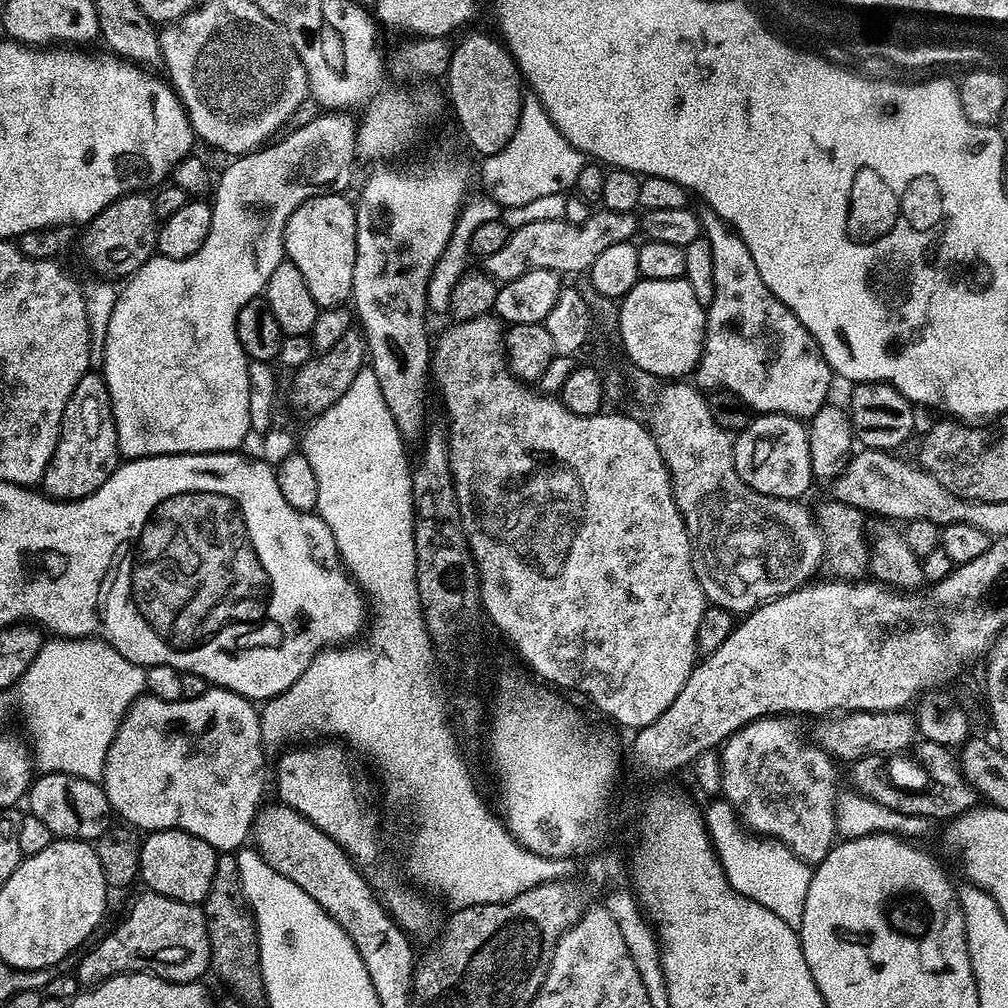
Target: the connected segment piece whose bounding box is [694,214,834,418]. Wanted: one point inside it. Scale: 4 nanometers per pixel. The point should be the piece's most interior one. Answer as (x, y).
(754, 346)

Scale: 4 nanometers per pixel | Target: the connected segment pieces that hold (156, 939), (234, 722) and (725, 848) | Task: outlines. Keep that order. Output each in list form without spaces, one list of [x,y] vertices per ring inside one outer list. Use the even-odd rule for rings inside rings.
[[[145,891],[143,895],[133,902],[124,921],[109,936],[87,949],[89,952],[74,968],[81,985],[95,986],[126,972],[148,972],[174,984],[190,984],[209,971],[212,947],[203,907],[171,900],[156,892]]]
[[[212,686],[207,690],[209,692],[204,692],[201,696],[189,695],[183,700],[175,700],[174,702],[166,702],[162,698],[154,698],[147,694],[136,699],[128,707],[128,712],[122,718],[122,722],[118,726],[118,734],[114,734],[114,742],[106,754],[102,787],[104,793],[108,795],[108,803],[111,811],[115,815],[117,812],[124,819],[121,821],[125,825],[131,826],[136,830],[144,828],[143,830],[147,830],[148,832],[157,832],[159,828],[177,828],[183,832],[194,834],[206,842],[210,842],[210,846],[215,848],[217,853],[232,854],[243,845],[240,844],[243,840],[247,841],[249,839],[252,831],[252,823],[255,822],[257,811],[265,799],[263,796],[264,751],[266,751],[266,748],[264,739],[262,738],[262,730],[260,729],[260,713],[253,710],[248,716],[248,712],[244,707],[249,707],[250,701],[245,696],[239,696],[237,692],[231,692],[229,688]]]
[[[716,798],[708,804],[708,808],[705,807],[704,810],[705,831],[711,838],[727,882],[732,881],[732,868],[740,868],[740,872],[736,872],[736,880],[744,880],[744,884],[748,884],[748,876],[780,876],[780,904],[800,904],[800,908],[804,910],[812,868],[780,841],[752,833],[728,800]]]

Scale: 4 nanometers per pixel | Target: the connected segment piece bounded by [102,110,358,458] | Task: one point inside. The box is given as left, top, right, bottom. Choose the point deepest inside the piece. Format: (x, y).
(178, 378)

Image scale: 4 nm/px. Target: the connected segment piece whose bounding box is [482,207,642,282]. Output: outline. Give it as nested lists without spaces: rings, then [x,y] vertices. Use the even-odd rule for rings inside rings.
[[[601,207],[581,224],[571,224],[569,220],[551,220],[550,222],[526,222],[526,226],[513,228],[508,233],[506,246],[494,254],[483,257],[482,268],[493,280],[507,282],[530,274],[530,270],[550,270],[587,273],[588,267],[610,246],[626,242],[641,231],[642,224],[636,212],[618,212]]]

